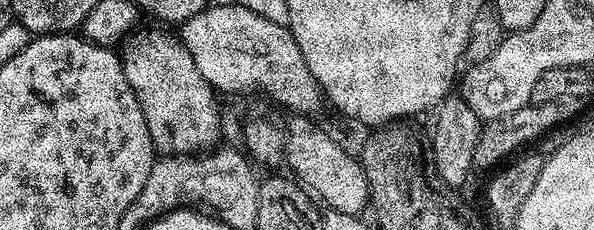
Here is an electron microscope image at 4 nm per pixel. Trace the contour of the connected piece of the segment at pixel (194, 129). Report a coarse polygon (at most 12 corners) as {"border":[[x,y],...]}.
{"border":[[138,29],[120,55],[153,149],[218,145],[223,111],[176,33]]}

